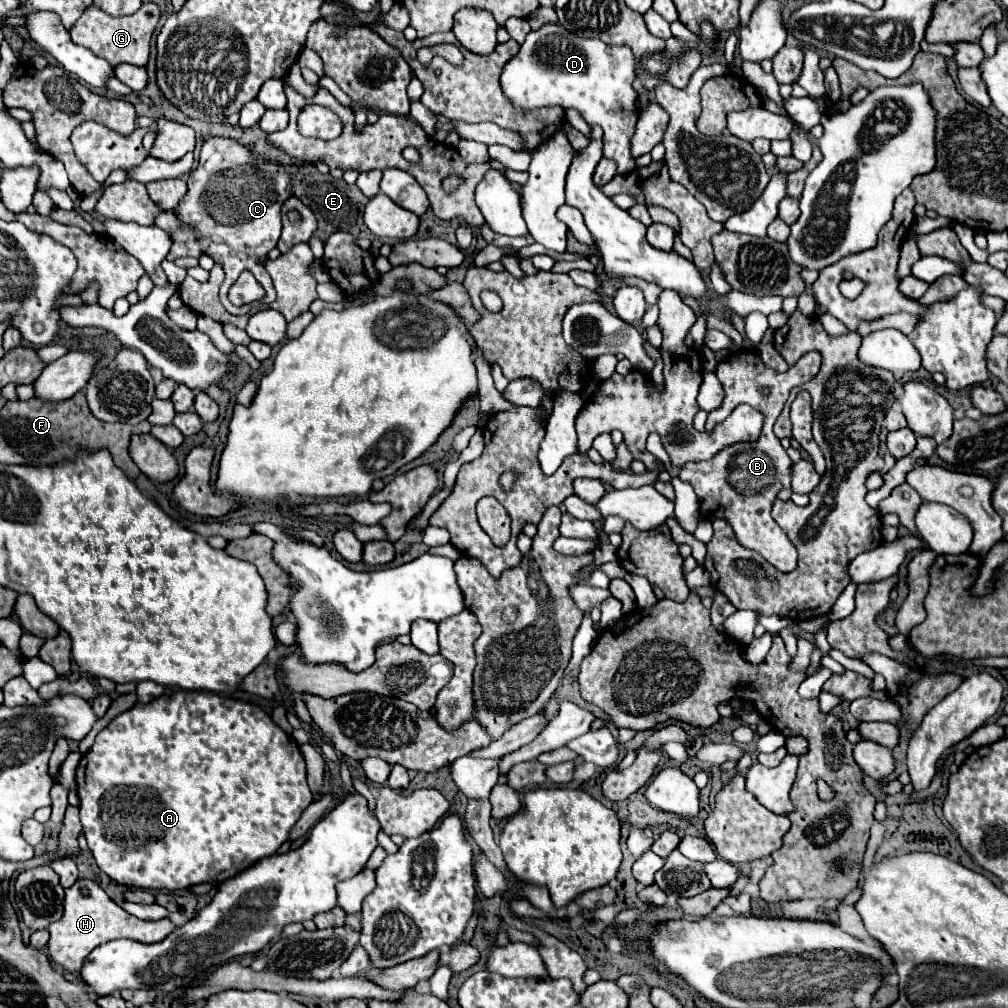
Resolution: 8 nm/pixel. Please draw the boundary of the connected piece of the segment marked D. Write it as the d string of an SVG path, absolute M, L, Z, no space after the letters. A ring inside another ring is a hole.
M545 23L545 27L539 27L537 31L529 31L519 53L503 67L501 89L503 89L503 95L509 99L509 103L513 103L513 109L519 109L519 111L533 111L541 107L561 107L563 111L569 111L569 109L579 111L579 115L591 127L599 125L603 129L603 155L617 163L619 175L625 175L637 167L631 155L631 137L635 131L635 123L639 119L639 113L637 113L639 95L633 89L633 81L639 77L639 71L643 71L645 77L655 77L663 81L667 73L671 71L671 67L691 49L693 47L685 45L679 37L671 37L669 41L665 41L665 51L657 55L643 55L641 61L637 61L633 51L629 51L629 47L625 45L607 45L601 39L581 39L579 35L573 35L571 31L565 31L565 27L561 27L559 23Z

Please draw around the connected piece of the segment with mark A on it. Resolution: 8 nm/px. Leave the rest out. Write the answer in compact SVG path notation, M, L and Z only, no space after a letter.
M177 691L173 695L161 695L145 705L137 703L129 711L117 715L97 735L93 747L81 757L81 763L77 767L77 795L81 799L79 809L81 809L83 833L97 861L97 867L121 885L141 889L167 889L167 891L181 891L197 883L217 885L245 871L255 861L275 855L277 849L289 839L289 833L293 825L299 821L303 809L313 801L299 745L289 737L289 749L287 749L287 733L273 723L271 715L247 701L209 691Z

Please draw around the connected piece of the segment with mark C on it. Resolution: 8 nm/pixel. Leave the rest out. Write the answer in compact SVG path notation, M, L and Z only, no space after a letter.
M211 137L199 155L199 165L191 173L187 181L187 195L181 199L177 207L177 215L185 225L191 225L193 231L175 231L173 247L167 255L169 261L191 255L199 257L201 253L209 253L215 261L223 263L225 281L219 291L221 305L237 315L237 307L227 299L229 287L237 281L243 271L251 271L255 279L265 287L267 295L261 303L273 303L275 287L269 273L261 267L267 259L267 253L277 245L281 235L281 205L287 197L293 195L289 175L275 163L263 161L251 155L251 151L225 137Z

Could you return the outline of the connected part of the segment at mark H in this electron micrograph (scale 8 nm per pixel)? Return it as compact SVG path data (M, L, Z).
M79 879L75 885L65 889L63 917L47 927L47 931L51 935L49 943L47 943L47 951L49 951L49 957L55 963L63 965L69 973L79 973L81 965L85 963L85 957L99 943L105 943L111 939L121 939L121 937L141 941L141 943L157 943L157 941L163 941L173 929L175 929L175 925L169 919L143 921L143 919L129 915L127 911L123 911L123 907L119 907L115 901L109 899L109 895L97 885L97 881Z

